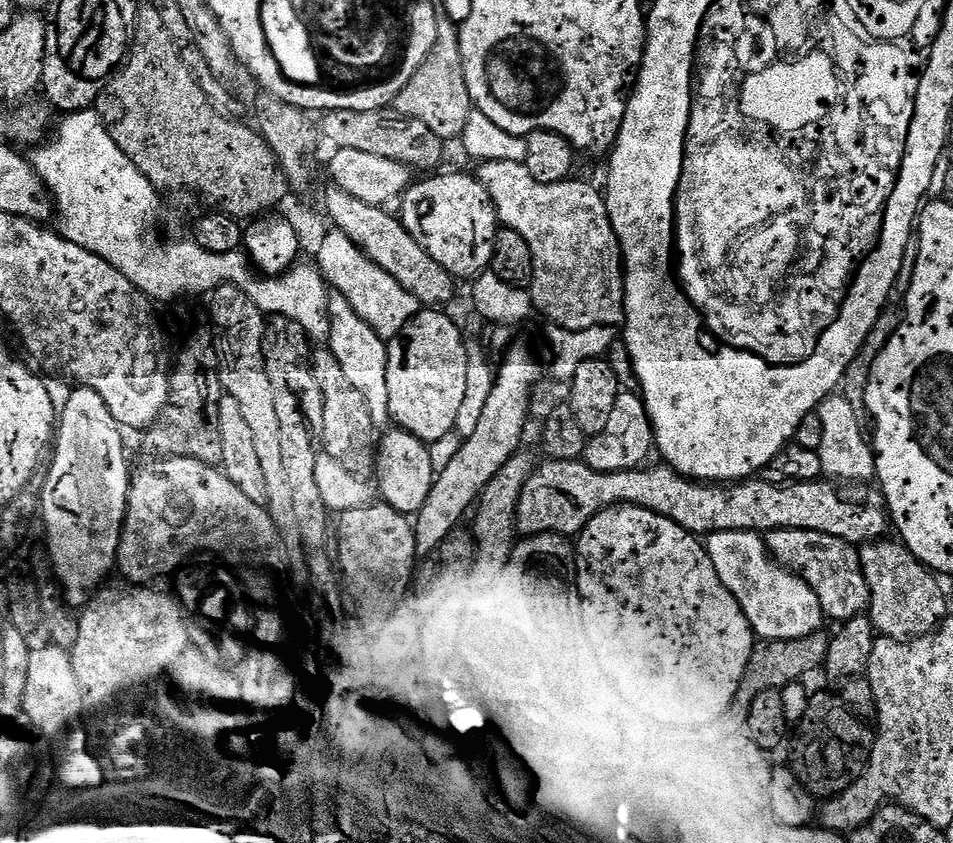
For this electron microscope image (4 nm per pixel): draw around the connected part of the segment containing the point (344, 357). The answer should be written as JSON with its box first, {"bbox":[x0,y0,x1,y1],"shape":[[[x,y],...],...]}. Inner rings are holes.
{"bbox":[328,291,389,426],"shape":[[[333,291],[329,295],[328,313],[332,316],[331,334],[328,339],[329,351],[335,354],[339,365],[366,396],[372,419],[378,426],[389,423],[389,394],[386,381],[386,364],[388,362],[387,341],[369,325],[347,300],[343,293]]]}

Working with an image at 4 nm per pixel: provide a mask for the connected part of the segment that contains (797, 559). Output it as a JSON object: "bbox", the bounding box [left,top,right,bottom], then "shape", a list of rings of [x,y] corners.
{"bbox":[770,528,872,621],"shape":[[[779,528],[777,532],[771,533],[770,547],[788,568],[799,573],[809,584],[813,586],[828,584],[826,600],[828,604],[830,602],[836,607],[837,621],[852,620],[869,611],[872,590],[868,585],[867,577],[864,576],[864,567],[857,559],[857,545],[848,544],[842,538],[814,530]]]}

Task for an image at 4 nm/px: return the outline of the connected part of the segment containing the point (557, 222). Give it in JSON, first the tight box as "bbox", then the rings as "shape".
{"bbox":[478,160,624,332],"shape":[[[485,160],[479,165],[478,179],[482,181],[484,187],[492,198],[493,204],[496,205],[496,215],[499,223],[506,228],[512,228],[516,232],[522,234],[522,238],[526,238],[526,242],[532,251],[534,258],[534,270],[532,271],[532,279],[530,281],[530,291],[532,294],[532,303],[537,309],[540,308],[549,316],[551,323],[558,327],[564,327],[566,330],[583,332],[590,330],[592,327],[606,327],[608,325],[620,326],[624,323],[624,255],[620,253],[620,243],[616,237],[616,231],[610,220],[608,213],[608,202],[603,191],[600,192],[592,184],[587,184],[584,180],[574,180],[575,178],[567,178],[562,181],[547,184],[546,182],[538,182],[534,175],[530,174],[525,163],[518,161],[508,162],[506,160]]]}

